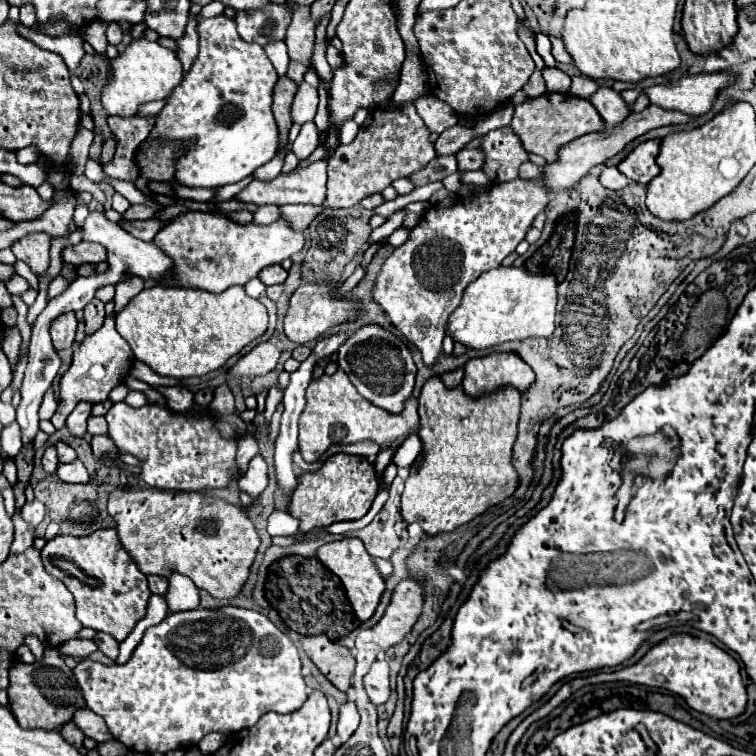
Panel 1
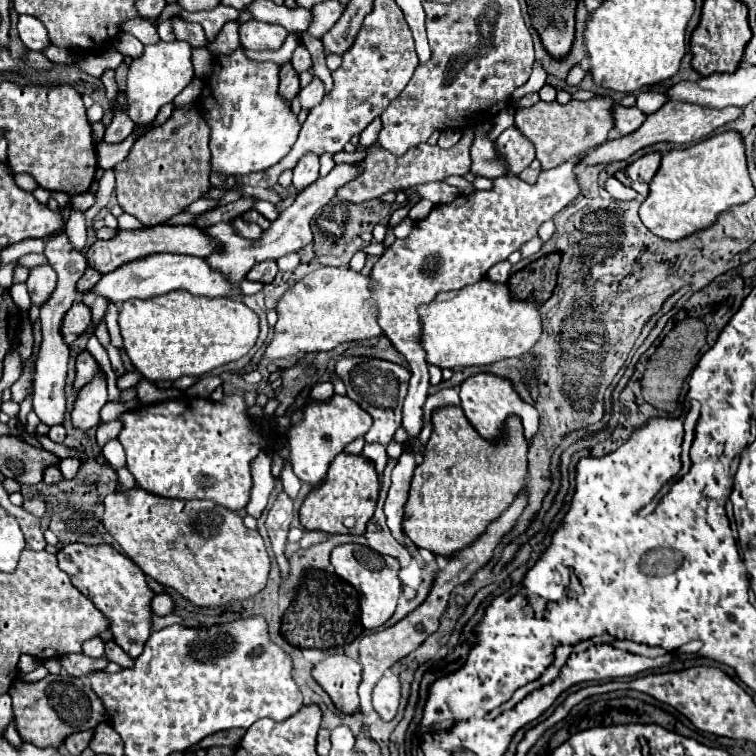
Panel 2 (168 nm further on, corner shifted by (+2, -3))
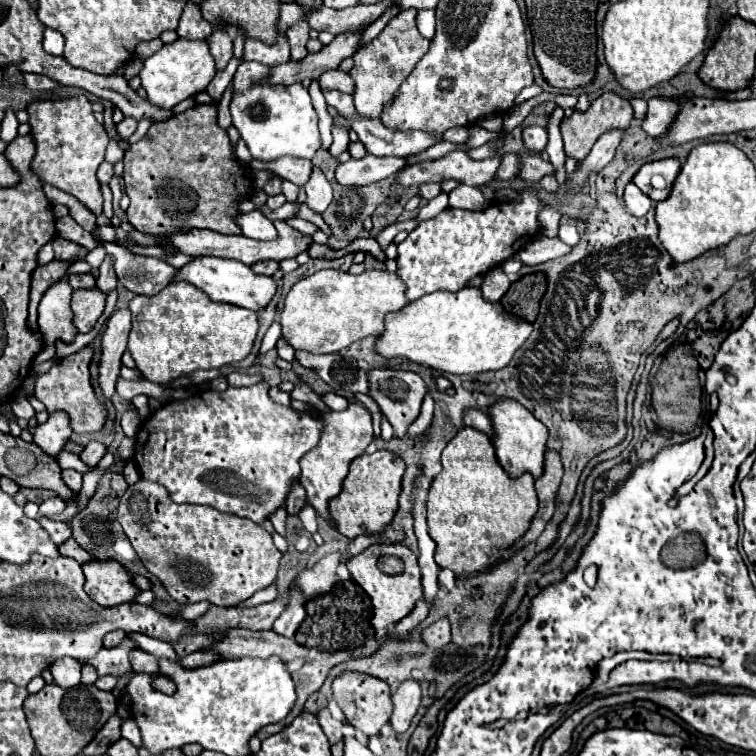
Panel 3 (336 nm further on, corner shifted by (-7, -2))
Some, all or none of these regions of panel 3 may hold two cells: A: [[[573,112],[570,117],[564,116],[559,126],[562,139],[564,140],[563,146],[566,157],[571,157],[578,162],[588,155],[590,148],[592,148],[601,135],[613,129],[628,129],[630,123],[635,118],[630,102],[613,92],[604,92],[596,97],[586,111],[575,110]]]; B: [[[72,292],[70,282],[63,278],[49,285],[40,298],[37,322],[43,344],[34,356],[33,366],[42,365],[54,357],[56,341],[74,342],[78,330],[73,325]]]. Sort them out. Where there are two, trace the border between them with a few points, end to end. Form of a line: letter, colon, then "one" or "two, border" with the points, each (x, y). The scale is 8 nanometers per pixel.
A: one
B: one

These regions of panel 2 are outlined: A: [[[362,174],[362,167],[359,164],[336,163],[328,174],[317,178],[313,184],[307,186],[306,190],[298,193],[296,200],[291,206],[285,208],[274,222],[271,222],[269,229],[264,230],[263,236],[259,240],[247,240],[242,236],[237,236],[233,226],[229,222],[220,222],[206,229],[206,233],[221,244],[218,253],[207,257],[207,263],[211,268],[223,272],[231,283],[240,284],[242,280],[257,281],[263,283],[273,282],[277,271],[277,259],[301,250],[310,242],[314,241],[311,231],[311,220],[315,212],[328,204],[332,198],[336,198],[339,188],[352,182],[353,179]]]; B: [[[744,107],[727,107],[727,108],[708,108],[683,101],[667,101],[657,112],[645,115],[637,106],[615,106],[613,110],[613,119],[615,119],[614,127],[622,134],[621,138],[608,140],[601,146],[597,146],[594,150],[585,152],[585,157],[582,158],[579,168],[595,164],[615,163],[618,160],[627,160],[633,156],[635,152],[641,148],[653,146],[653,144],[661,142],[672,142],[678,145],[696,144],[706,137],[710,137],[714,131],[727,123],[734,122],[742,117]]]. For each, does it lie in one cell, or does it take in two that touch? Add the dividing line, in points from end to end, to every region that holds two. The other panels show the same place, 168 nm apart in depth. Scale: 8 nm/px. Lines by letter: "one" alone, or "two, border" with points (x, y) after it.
A: two, border (275, 260), (265, 259), (259, 261), (246, 273), (245, 279)
B: two, border (647, 115), (637, 129), (622, 136)

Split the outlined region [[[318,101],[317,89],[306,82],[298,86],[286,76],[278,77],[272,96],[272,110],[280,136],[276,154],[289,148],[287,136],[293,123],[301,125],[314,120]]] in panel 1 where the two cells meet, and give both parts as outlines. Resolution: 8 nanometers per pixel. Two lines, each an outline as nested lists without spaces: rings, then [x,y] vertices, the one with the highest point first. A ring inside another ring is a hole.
[[[286,76],[278,77],[273,89],[272,110],[280,136],[276,154],[282,153],[285,148],[289,148],[287,136],[291,125],[293,125],[289,115],[289,108],[295,94],[297,94],[297,90],[298,85],[290,82],[290,79],[286,78]]]
[[[306,82],[298,86],[297,94],[290,103],[289,115],[292,123],[299,123],[299,125],[306,121],[313,121],[316,115],[318,104],[317,89],[311,87]]]

